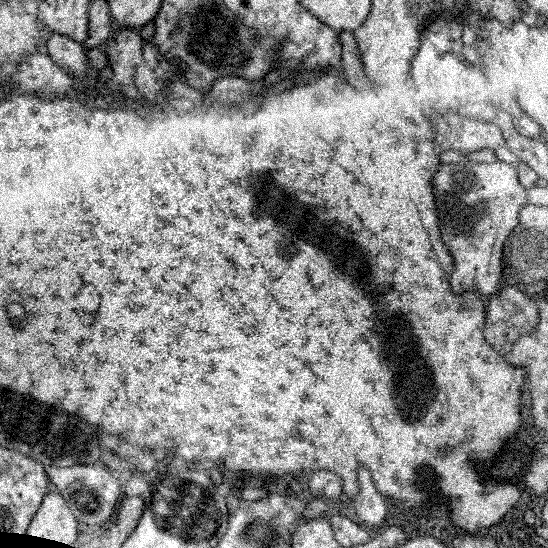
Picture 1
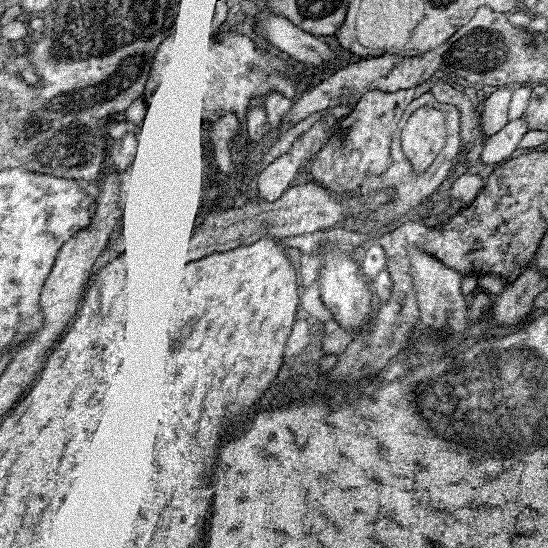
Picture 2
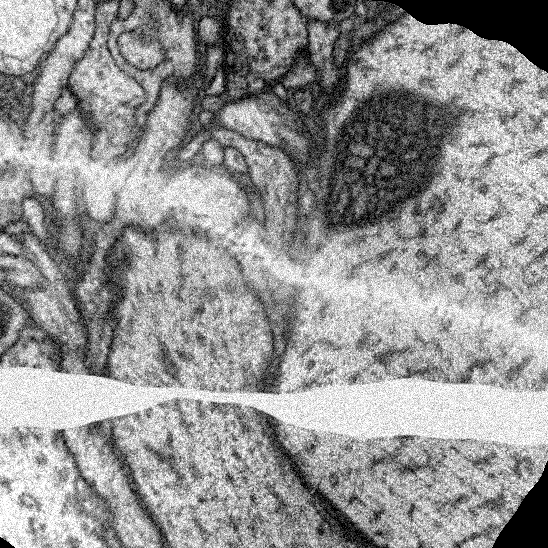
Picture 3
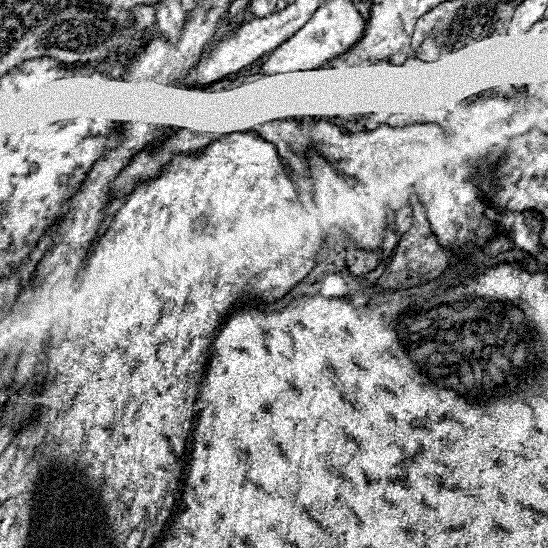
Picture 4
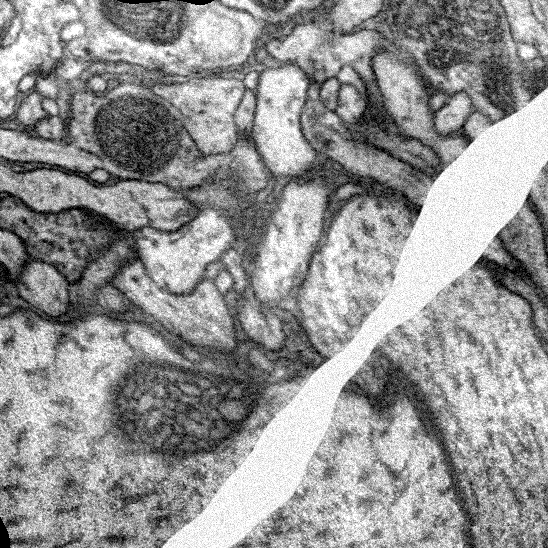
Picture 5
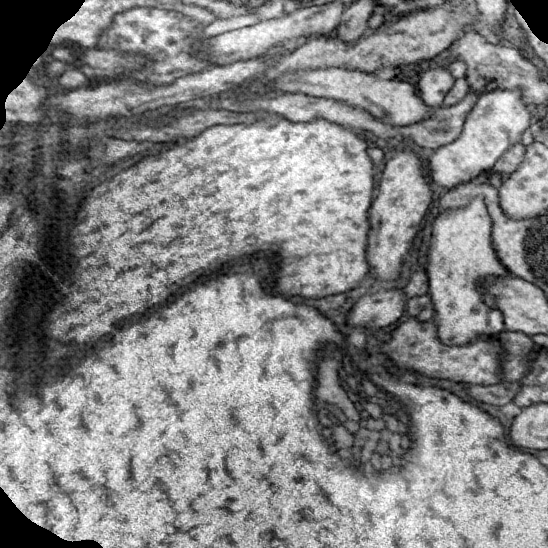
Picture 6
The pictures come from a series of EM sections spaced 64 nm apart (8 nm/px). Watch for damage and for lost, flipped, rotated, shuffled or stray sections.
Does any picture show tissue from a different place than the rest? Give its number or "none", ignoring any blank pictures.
1

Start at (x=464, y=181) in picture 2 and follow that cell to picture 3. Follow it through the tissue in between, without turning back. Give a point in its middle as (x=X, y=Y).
(x=208, y=28)

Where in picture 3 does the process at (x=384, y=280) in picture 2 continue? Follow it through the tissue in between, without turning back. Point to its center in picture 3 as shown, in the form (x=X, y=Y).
(x=233, y=159)

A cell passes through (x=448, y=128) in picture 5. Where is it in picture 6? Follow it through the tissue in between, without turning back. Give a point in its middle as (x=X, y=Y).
(x=355, y=24)

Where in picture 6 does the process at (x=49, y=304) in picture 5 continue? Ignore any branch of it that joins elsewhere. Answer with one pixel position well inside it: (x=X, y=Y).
(x=543, y=426)

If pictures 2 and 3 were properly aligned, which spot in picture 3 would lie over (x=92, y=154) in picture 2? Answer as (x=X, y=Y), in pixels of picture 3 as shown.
(x=12, y=306)

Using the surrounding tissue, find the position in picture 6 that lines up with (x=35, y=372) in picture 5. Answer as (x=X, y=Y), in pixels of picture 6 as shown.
(x=489, y=497)

